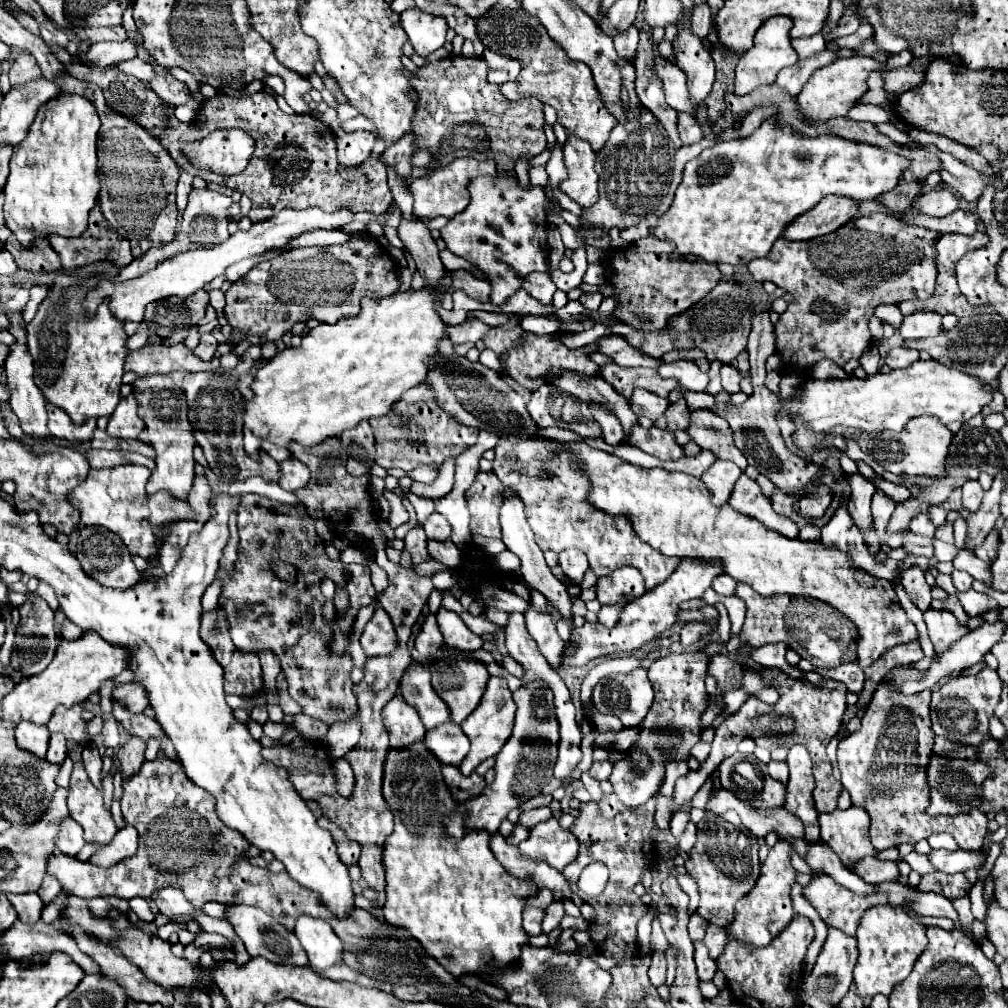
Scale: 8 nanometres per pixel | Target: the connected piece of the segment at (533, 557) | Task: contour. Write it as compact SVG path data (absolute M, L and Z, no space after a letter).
M505 487L501 491L501 497L503 497L503 505L501 505L501 511L499 511L499 523L501 523L501 533L503 533L503 543L507 545L509 551L513 551L519 559L521 559L521 575L525 579L525 583L531 587L531 589L537 589L541 595L545 595L545 599L561 613L561 617L569 623L569 629L573 629L573 611L571 611L571 595L567 593L567 587L551 573L551 569L547 567L545 559L543 559L543 551L537 547L535 543L535 537L533 537L533 531L527 523L527 517L525 517L525 511L523 511L523 501L519 499L517 491Z

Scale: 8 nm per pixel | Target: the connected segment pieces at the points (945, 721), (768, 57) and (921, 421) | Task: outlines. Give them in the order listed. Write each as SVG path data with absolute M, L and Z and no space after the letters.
M985 667L977 675L955 677L939 691L935 691L931 701L931 721L935 735L947 735L951 741L963 745L981 745L983 739L989 737L989 717L999 703L1001 685L1003 683L999 675Z
M771 17L763 27L759 27L755 35L755 45L751 51L745 51L735 67L735 95L747 95L759 85L771 85L777 79L777 73L787 67L797 63L797 51L791 47L791 27L793 19L791 17Z
M915 417L907 423L901 433L881 431L873 439L869 439L869 455L883 465L887 471L895 475L915 475L929 479L943 479L945 457L949 455L949 445L953 441L953 433L935 417Z

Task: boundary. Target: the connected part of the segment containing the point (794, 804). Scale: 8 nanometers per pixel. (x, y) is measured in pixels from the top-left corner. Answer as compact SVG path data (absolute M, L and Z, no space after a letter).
M793 745L787 755L787 765L789 765L789 785L787 785L787 799L785 799L785 809L799 817L805 825L805 839L817 843L821 841L819 835L819 813L815 811L815 801L813 801L813 789L815 789L815 779L811 773L811 757L803 745Z

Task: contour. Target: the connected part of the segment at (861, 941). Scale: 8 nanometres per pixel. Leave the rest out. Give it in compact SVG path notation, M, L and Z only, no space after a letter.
M875 905L867 909L859 921L855 937L859 947L859 961L855 967L855 985L859 997L873 997L877 993L889 995L893 987L903 983L903 979L911 973L915 961L927 945L925 927L909 917L905 909L891 905Z

